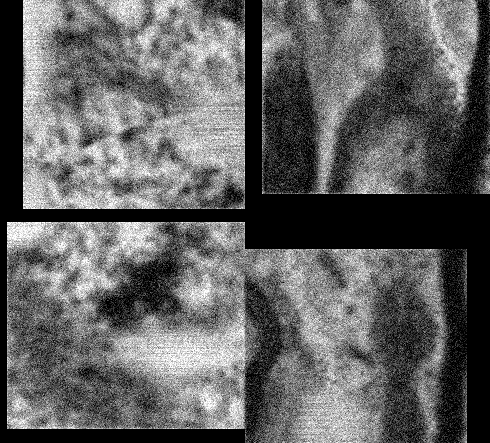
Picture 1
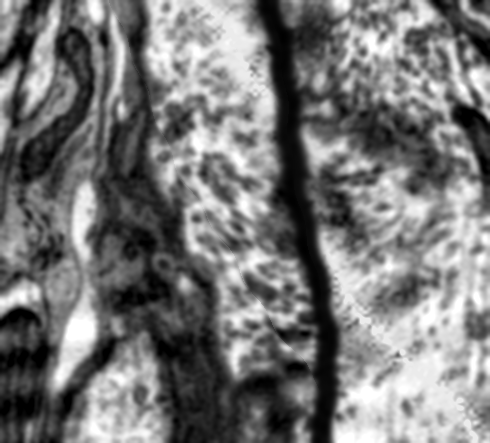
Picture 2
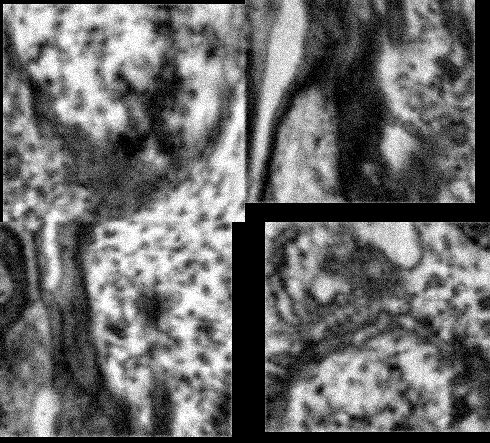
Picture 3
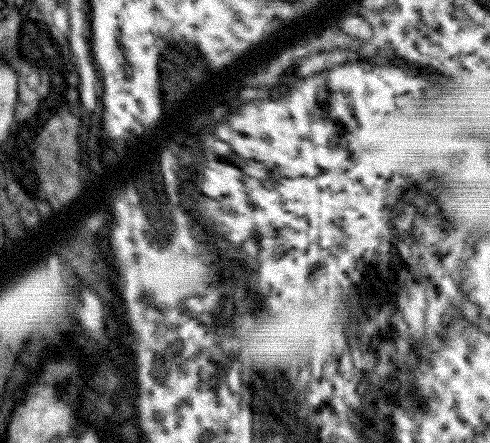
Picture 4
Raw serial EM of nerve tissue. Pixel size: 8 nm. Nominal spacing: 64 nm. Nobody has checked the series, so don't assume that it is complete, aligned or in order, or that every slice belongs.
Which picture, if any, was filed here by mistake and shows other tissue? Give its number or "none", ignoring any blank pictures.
none

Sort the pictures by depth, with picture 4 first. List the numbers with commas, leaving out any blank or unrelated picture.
4, 1, 3, 2

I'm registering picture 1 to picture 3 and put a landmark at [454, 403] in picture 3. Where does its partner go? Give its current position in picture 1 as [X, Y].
[230, 187]

